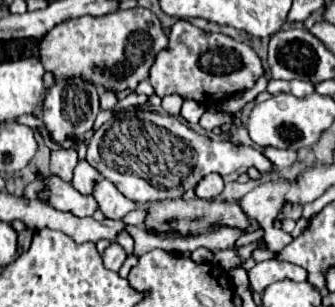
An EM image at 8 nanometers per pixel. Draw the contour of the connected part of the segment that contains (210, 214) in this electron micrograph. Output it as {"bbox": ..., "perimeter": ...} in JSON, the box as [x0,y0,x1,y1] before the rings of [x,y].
{"bbox":[144,198,250,234],"perimeter":[[[192,198],[192,200],[164,200],[164,202],[150,202],[144,206],[148,210],[146,216],[146,228],[154,228],[158,232],[166,230],[178,230],[180,234],[206,234],[218,226],[232,226],[232,228],[246,228],[250,218],[244,216],[240,210],[238,202],[216,202],[216,200],[202,200],[202,198]]]}

